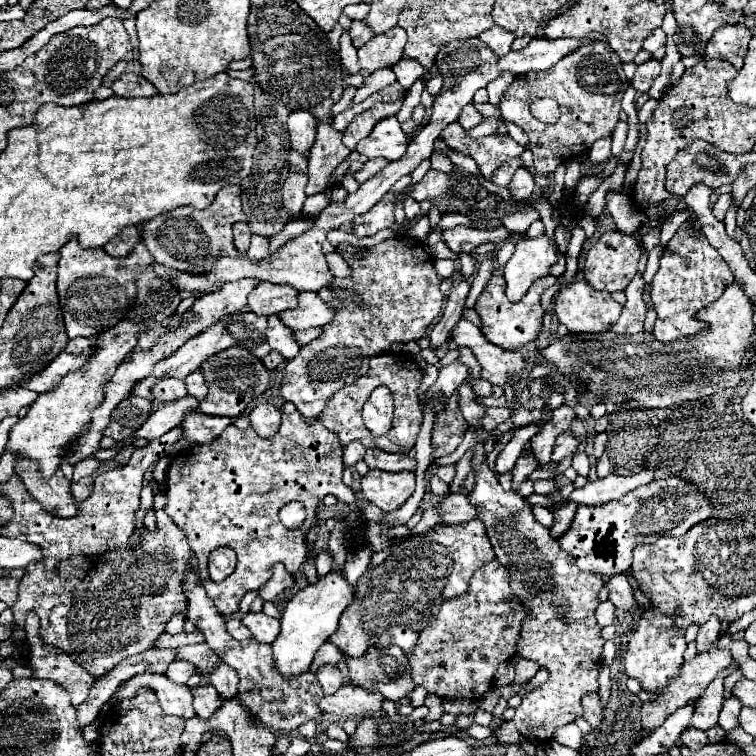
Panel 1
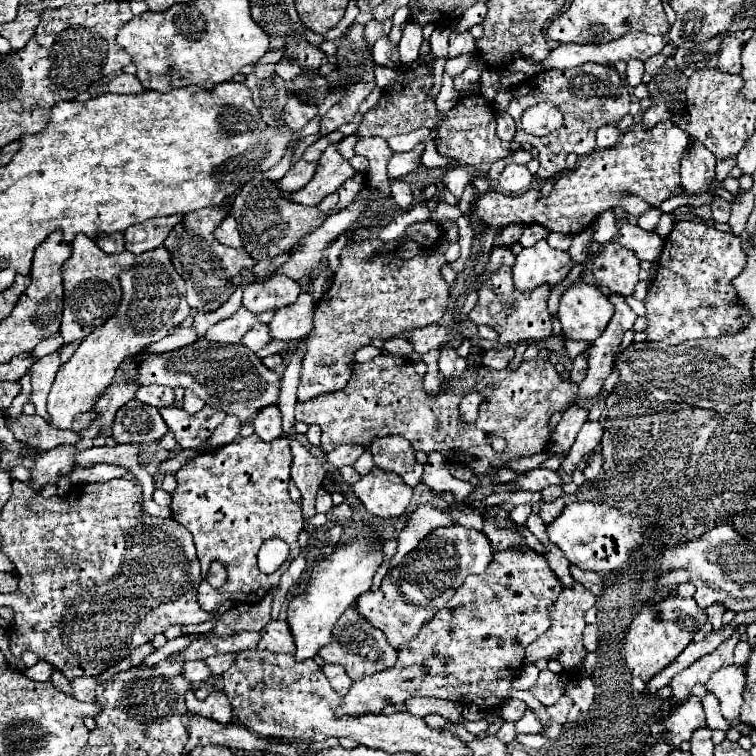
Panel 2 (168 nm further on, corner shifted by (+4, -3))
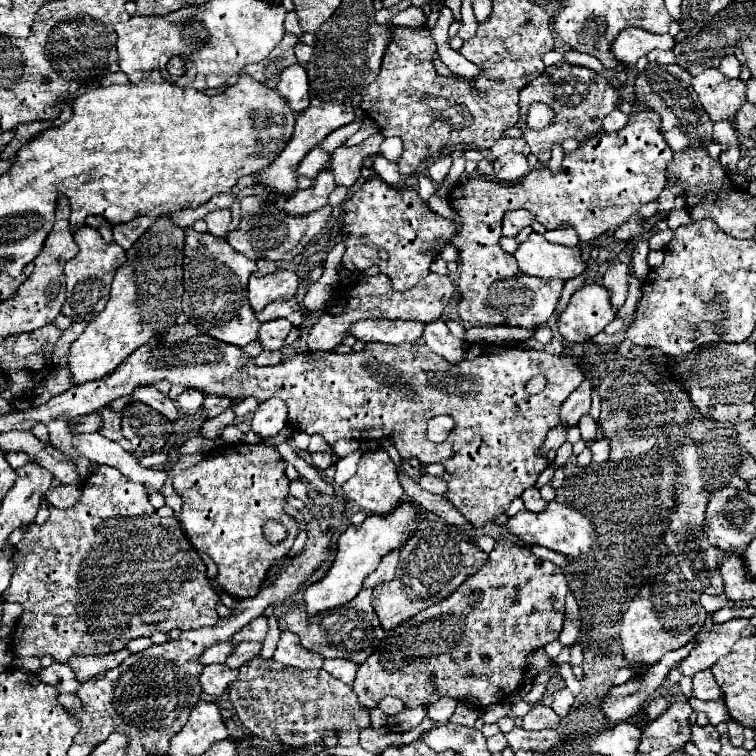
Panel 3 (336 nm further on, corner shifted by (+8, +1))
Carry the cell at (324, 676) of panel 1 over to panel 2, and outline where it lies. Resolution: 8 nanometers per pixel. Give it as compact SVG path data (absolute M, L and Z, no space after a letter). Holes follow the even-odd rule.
M327 663L327 665L323 667L323 671L325 671L331 687L333 687L339 695L345 695L345 693L349 691L349 687L353 685L353 681L347 677L343 665L331 665L331 663Z

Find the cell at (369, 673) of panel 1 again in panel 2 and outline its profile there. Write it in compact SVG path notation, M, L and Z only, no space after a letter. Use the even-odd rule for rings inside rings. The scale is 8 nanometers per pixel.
M351 605L351 609L347 609L347 613L343 613L343 617L339 617L331 635L333 635L331 643L325 645L323 649L319 649L319 655L327 663L343 665L347 675L353 681L363 679L365 675L373 675L375 667L389 667L389 663L395 663L395 659L397 659L397 651L387 643L387 639L383 637L383 631L375 629L367 619L359 617L359 611L355 611L355 605Z

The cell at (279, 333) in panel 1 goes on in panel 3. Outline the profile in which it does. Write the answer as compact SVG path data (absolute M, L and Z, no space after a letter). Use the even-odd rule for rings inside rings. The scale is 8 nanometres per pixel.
M193 227L185 229L185 247L183 247L183 283L185 283L185 293L183 293L183 313L189 317L189 323L193 323L201 333L207 333L209 337L215 337L219 341L231 343L245 347L247 343L257 339L259 333L259 321L255 321L253 309L247 303L248 301L247 285L249 277L257 271L255 261L243 257L225 239L217 239L211 233L197 233Z

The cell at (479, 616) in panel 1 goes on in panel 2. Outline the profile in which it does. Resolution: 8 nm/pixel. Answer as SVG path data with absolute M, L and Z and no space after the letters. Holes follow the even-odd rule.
M511 547L507 551L495 551L489 569L483 575L469 575L453 595L451 607L439 609L439 613L419 629L415 639L411 639L407 645L397 649L399 657L391 669L363 677L353 683L347 697L343 697L343 705L339 713L379 715L387 705L403 703L411 697L447 699L465 705L479 705L481 711L493 711L501 707L507 699L516 698L525 701L533 709L533 713L539 713L539 717L543 717L543 733L541 733L543 737L547 739L557 737L561 733L561 723L557 723L547 713L543 713L545 707L529 693L529 690L513 689L513 677L525 663L523 661L525 647L551 627L549 607L555 605L561 591L563 591L563 583L551 571L543 555L537 555L533 551L523 551L519 547Z

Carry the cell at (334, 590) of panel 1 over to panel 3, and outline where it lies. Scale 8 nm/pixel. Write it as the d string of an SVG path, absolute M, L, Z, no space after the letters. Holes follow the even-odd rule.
M401 503L389 515L367 515L367 519L359 527L349 525L339 537L335 561L331 563L329 571L325 573L325 577L321 581L317 581L317 583L311 583L305 589L307 617L311 619L313 615L317 615L321 611L329 611L329 609L341 607L347 601L351 601L361 591L365 577L371 571L375 571L375 567L379 565L381 557L387 555L391 549L401 547L403 541L409 537L409 533L417 531L417 527L419 527L417 511L409 503Z

